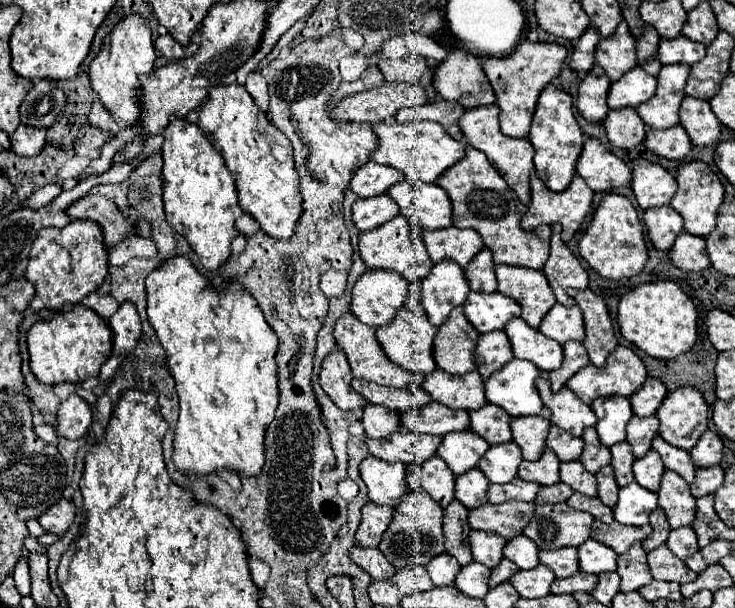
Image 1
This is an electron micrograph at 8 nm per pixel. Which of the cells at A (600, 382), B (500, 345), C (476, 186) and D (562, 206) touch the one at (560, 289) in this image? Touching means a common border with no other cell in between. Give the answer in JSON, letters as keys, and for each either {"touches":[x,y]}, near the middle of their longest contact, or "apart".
{"A":"apart","B":"apart","C":{"touches":[548,248]},"D":{"touches":[561,231]}}

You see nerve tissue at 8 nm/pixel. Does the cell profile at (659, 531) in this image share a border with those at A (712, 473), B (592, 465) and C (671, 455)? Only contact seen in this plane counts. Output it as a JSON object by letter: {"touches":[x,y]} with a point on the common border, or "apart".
{"A":"apart","B":"apart","C":"apart"}

